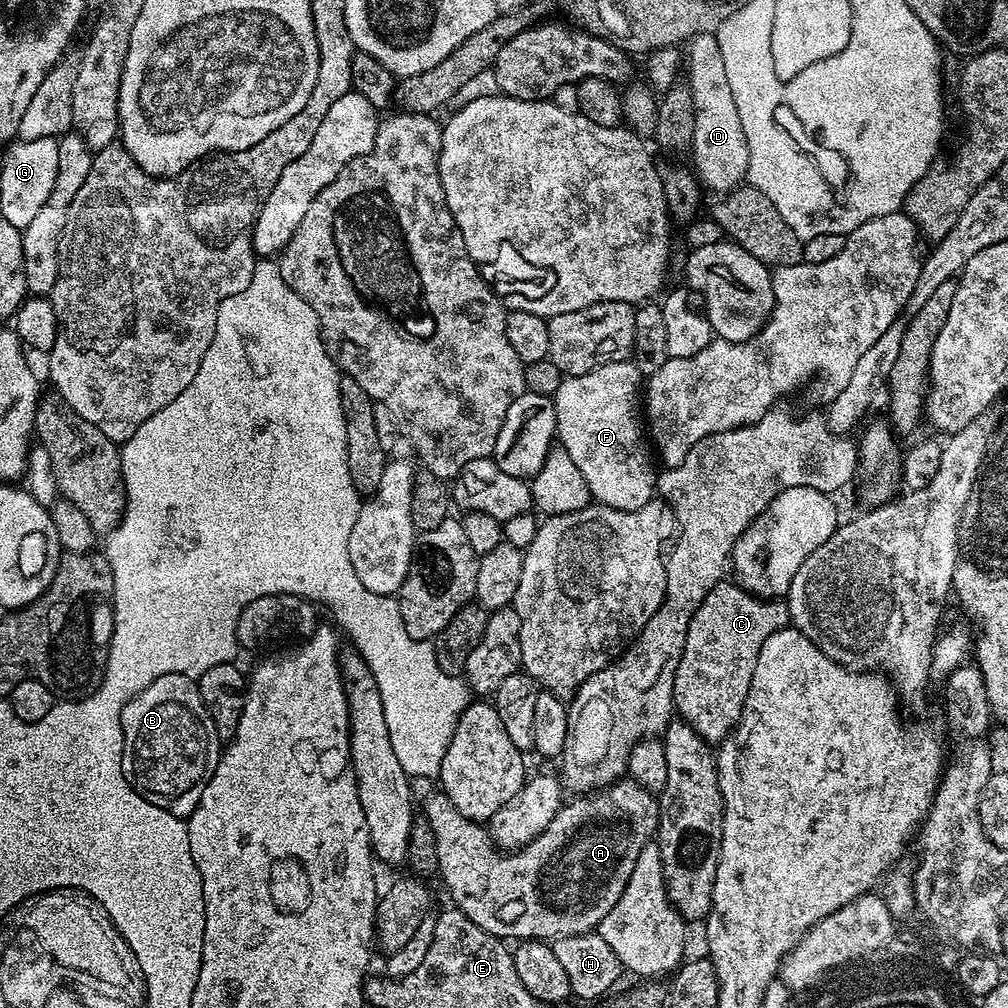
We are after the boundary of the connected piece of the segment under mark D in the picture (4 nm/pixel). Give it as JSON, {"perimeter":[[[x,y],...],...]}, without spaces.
{"perimeter":[[[713,32],[695,35],[687,43],[686,83],[694,101],[694,134],[690,145],[693,171],[699,183],[717,195],[727,195],[739,187],[747,177],[749,168],[749,147],[739,121],[734,92],[726,76],[726,66],[721,46]]]}

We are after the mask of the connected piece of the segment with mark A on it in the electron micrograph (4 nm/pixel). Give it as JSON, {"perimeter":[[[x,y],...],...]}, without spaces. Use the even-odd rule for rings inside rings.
{"perimeter":[[[621,778],[606,788],[599,788],[597,792],[580,794],[569,799],[572,801],[569,804],[567,801],[558,810],[554,822],[550,822],[550,826],[546,826],[546,830],[542,834],[538,834],[538,838],[531,840],[525,848],[518,848],[505,854],[497,849],[491,831],[483,823],[466,818],[466,814],[462,814],[458,810],[458,806],[454,806],[454,802],[450,802],[450,798],[443,790],[435,791],[425,798],[422,814],[430,822],[430,828],[434,830],[434,842],[438,854],[438,876],[444,879],[444,884],[448,887],[453,902],[456,903],[453,904],[455,911],[466,914],[466,918],[470,918],[470,922],[474,922],[474,926],[482,926],[482,930],[486,930],[492,936],[499,936],[505,942],[519,942],[521,940],[555,942],[567,936],[577,936],[578,934],[597,931],[602,918],[606,918],[606,914],[610,914],[610,910],[614,910],[614,906],[622,898],[622,894],[630,882],[630,874],[634,874],[638,854],[642,854],[644,847],[653,843],[656,827],[660,825],[660,805],[657,797],[642,786],[638,786],[631,778]]]}

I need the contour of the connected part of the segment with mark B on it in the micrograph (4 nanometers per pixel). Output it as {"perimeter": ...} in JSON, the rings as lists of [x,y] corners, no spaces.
{"perimeter":[[[180,672],[154,678],[154,682],[146,686],[146,690],[131,696],[126,702],[126,706],[120,711],[120,725],[124,735],[122,770],[126,782],[130,782],[132,789],[146,802],[154,802],[154,806],[162,806],[162,810],[181,818],[191,816],[202,798],[202,790],[206,790],[218,766],[222,751],[222,742],[202,702],[197,681],[193,677],[183,676]]]}

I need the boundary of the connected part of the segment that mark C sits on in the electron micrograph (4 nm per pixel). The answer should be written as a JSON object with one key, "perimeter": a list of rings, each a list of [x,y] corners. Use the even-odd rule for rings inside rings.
{"perimeter":[[[722,582],[714,586],[714,590],[702,598],[702,606],[694,610],[690,626],[686,630],[686,646],[674,674],[672,702],[675,715],[685,720],[709,745],[719,745],[720,741],[734,731],[740,720],[742,706],[750,690],[750,678],[754,678],[754,666],[758,666],[762,642],[766,642],[770,634],[789,627],[789,624],[788,606],[783,599],[753,596],[735,582]]]}

